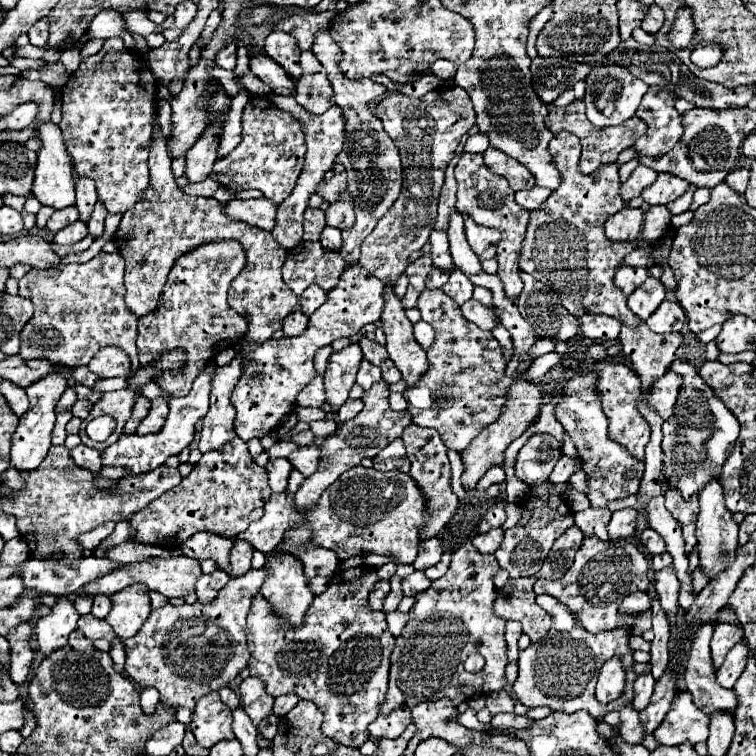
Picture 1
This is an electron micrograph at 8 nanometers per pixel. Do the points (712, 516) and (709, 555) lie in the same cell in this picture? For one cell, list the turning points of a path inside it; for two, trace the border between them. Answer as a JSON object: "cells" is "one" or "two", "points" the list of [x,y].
{"cells":"one","points":[[715,536]]}

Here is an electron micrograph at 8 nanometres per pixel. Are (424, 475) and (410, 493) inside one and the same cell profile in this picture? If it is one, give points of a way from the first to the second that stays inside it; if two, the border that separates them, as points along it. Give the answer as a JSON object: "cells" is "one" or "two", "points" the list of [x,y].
{"cells":"two","points":[[409,473],[426,495],[428,515],[426,516],[425,528],[422,531]]}

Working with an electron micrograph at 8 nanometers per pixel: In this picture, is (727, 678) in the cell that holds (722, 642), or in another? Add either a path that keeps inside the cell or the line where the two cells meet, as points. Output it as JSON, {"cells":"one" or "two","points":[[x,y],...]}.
{"cells":"two","points":[[715,671],[718,671],[722,667],[726,654],[728,654],[728,652],[736,644],[738,644],[738,642],[744,641]]}

